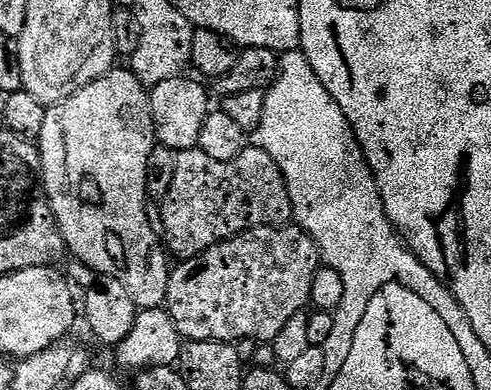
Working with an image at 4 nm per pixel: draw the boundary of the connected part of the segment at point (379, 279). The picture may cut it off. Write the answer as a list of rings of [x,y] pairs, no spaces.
[[[301,50],[289,51],[280,56],[281,69],[277,72],[277,79],[265,91],[265,104],[263,105],[263,121],[259,121],[259,129],[255,133],[256,142],[261,146],[268,155],[273,158],[275,165],[279,165],[279,169],[285,178],[285,184],[289,190],[291,197],[291,205],[293,206],[293,219],[296,226],[300,227],[302,231],[307,232],[311,238],[317,243],[317,249],[321,252],[321,262],[326,267],[330,267],[339,273],[342,279],[349,279],[349,291],[357,291],[357,295],[374,295],[379,293],[379,289],[383,285],[391,285],[398,283],[403,285],[403,289],[411,289],[418,297],[427,299],[435,309],[439,309],[441,317],[445,319],[445,327],[449,327],[449,303],[445,303],[445,299],[449,299],[453,293],[442,280],[438,279],[422,265],[417,256],[409,250],[404,239],[397,233],[393,222],[387,217],[385,206],[381,200],[381,194],[377,188],[377,182],[373,176],[373,170],[367,165],[363,149],[359,145],[359,141],[355,137],[355,133],[351,129],[351,125],[347,121],[347,117],[343,113],[343,109],[339,109],[339,105],[331,97],[331,93],[327,93],[327,89],[323,85],[323,81],[319,81],[319,77],[315,77],[315,69],[311,69],[311,61],[307,61],[307,57]]]

